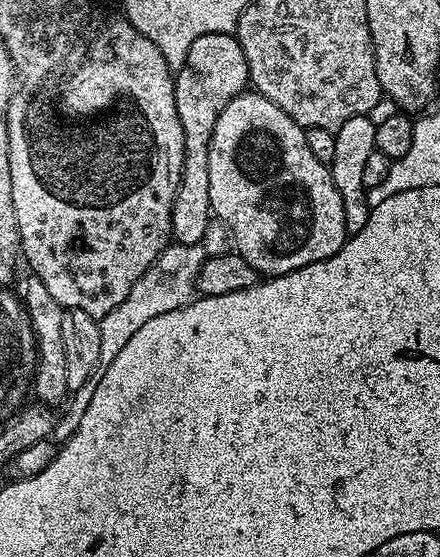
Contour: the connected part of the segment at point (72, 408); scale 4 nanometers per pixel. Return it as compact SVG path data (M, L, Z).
M178 243L168 244L167 248L161 251L161 255L150 265L149 269L141 275L141 279L133 285L125 301L118 304L108 315L101 317L98 330L100 332L100 358L98 367L94 375L84 383L81 388L72 392L64 415L56 422L52 433L52 440L57 443L67 441L76 431L78 424L81 423L82 416L85 415L86 408L89 407L93 393L101 383L101 376L108 370L110 363L117 357L125 344L129 343L130 336L151 319L158 315L165 315L165 311L177 311L183 305L190 305L196 296L197 290L195 280L201 271L204 261L208 258L202 244L181 245Z

